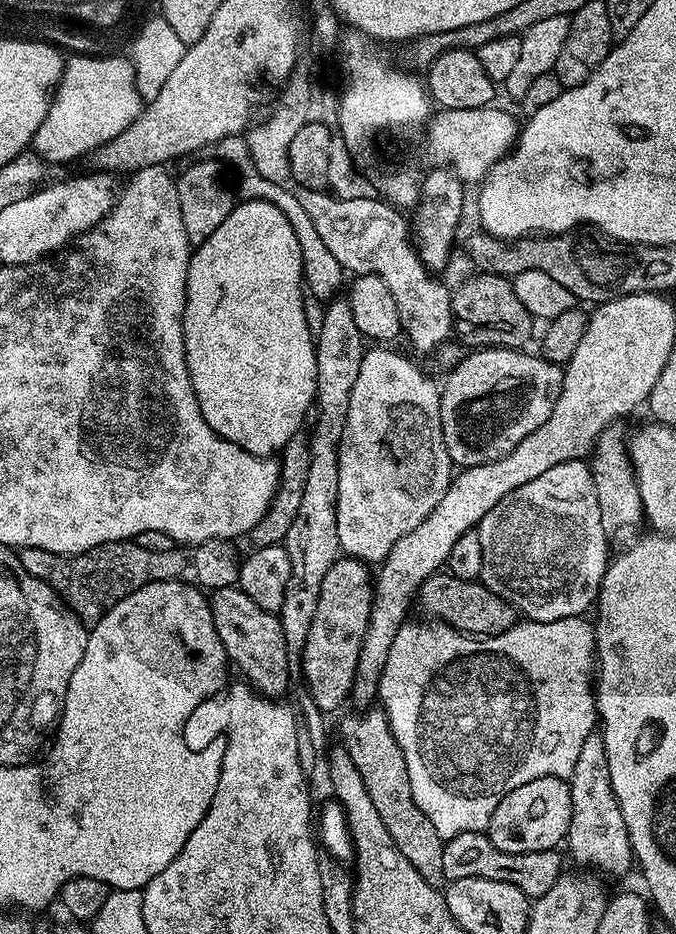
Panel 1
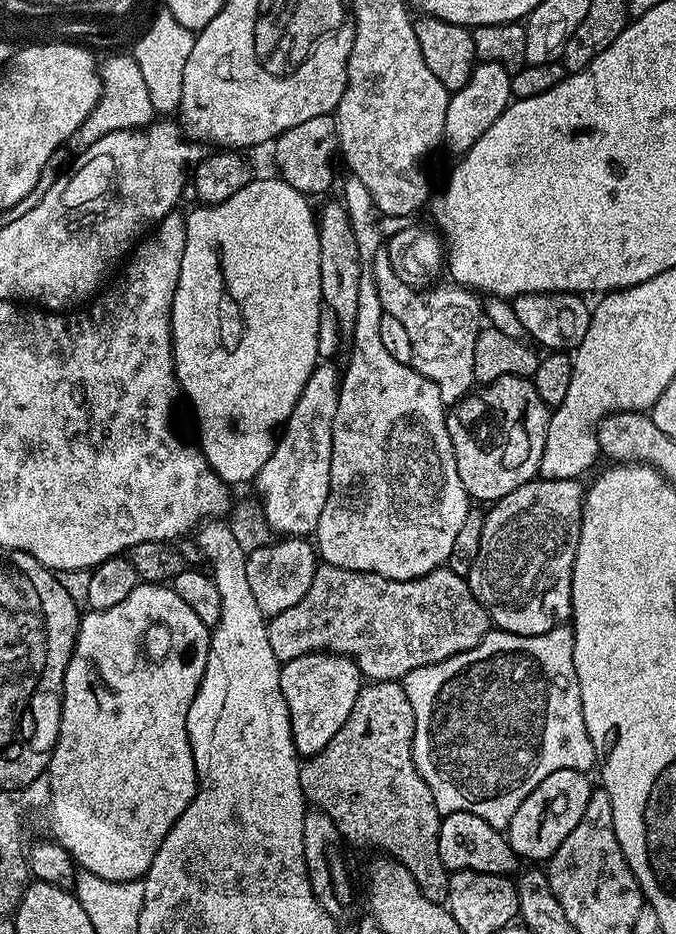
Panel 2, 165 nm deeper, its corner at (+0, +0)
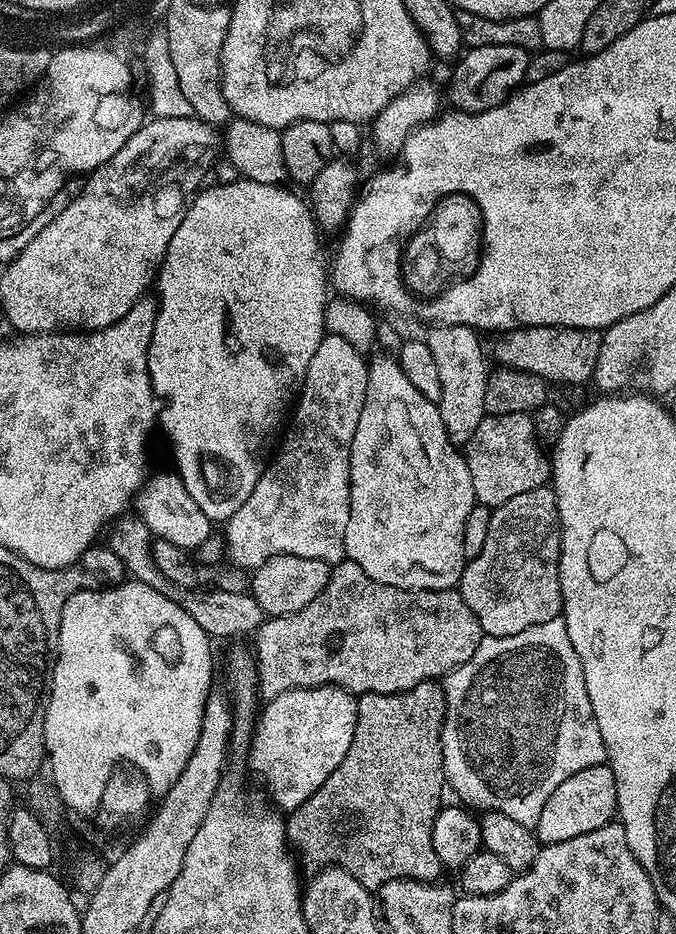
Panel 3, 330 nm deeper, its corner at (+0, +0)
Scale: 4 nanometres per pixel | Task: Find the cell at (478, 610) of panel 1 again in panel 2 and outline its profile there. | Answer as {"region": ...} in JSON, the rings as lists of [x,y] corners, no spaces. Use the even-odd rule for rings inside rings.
{"region":[[[321,563],[314,574],[314,582],[310,582],[310,590],[306,590],[306,595],[295,606],[290,606],[290,610],[282,610],[282,614],[278,614],[268,620],[268,637],[270,638],[270,646],[274,650],[274,658],[278,658],[283,662],[294,658],[302,658],[311,652],[334,652],[337,656],[348,656],[352,659],[358,666],[361,677],[367,678],[372,682],[377,680],[403,681],[404,677],[410,674],[410,670],[418,670],[422,666],[437,664],[454,654],[465,652],[474,646],[478,646],[478,642],[482,642],[482,638],[489,631],[488,612],[480,605],[478,598],[474,598],[467,579],[454,574],[454,570],[450,570],[446,566],[436,568],[430,574],[419,576],[413,580],[391,580],[390,578],[382,578],[382,574],[359,572],[358,570],[342,570],[342,566],[330,566],[329,564]]]}

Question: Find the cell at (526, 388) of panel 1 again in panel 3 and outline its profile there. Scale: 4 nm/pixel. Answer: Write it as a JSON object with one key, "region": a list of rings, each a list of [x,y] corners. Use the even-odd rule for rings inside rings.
{"region":[[[529,413],[485,415],[478,430],[474,430],[462,452],[470,470],[470,482],[474,482],[477,504],[484,504],[487,508],[493,509],[502,502],[510,502],[510,498],[518,494],[526,494],[526,490],[545,487],[550,480],[550,460],[546,452],[540,448],[543,447],[541,441],[536,439],[536,421]]]}

